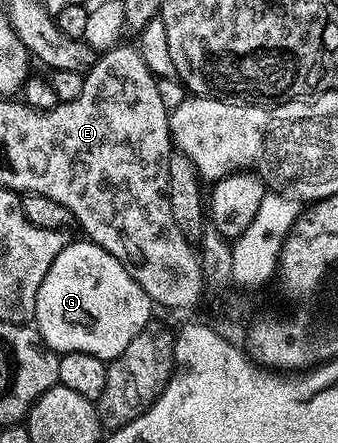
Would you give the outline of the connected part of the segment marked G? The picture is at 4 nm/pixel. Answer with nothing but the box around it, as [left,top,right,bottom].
[34,241,154,361]

